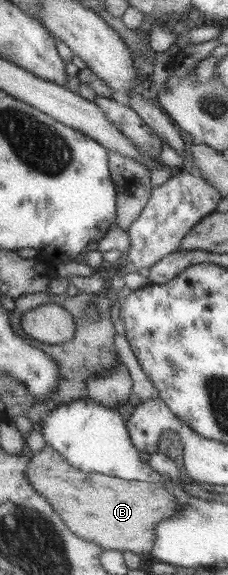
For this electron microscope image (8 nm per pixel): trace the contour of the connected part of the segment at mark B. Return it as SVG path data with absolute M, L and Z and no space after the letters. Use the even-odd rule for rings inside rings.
M49 445L33 453L25 467L25 478L33 490L50 503L71 533L85 541L95 543L101 550L148 554L153 548L155 526L180 511L180 503L164 489L163 483L145 483L99 475L95 472L84 472L67 463L67 460Z

